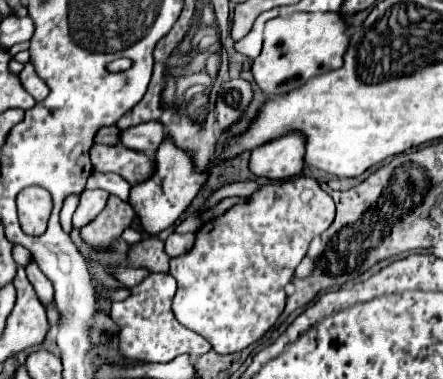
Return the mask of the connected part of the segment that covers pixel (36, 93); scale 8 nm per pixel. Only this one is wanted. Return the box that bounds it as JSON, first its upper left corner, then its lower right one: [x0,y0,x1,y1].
[20,62,48,102]

